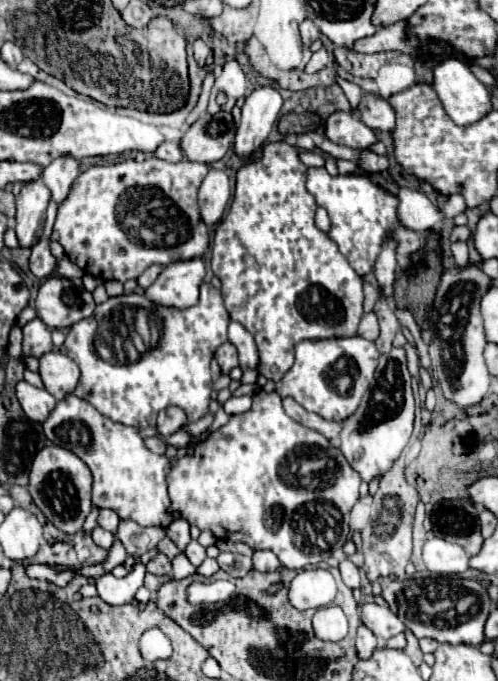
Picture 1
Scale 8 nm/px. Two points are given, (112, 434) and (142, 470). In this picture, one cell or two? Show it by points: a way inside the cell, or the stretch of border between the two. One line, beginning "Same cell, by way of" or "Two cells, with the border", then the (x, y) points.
Same cell, by way of (119, 457)

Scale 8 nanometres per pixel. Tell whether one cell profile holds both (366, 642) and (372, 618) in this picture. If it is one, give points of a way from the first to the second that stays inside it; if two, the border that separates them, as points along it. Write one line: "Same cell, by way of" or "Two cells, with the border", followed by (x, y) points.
Two cells, with the border (360, 624), (363, 624), (365, 627), (367, 627), (367, 629), (370, 629), (373, 632), (373, 635), (375, 635), (375, 637), (378, 639), (379, 647)

